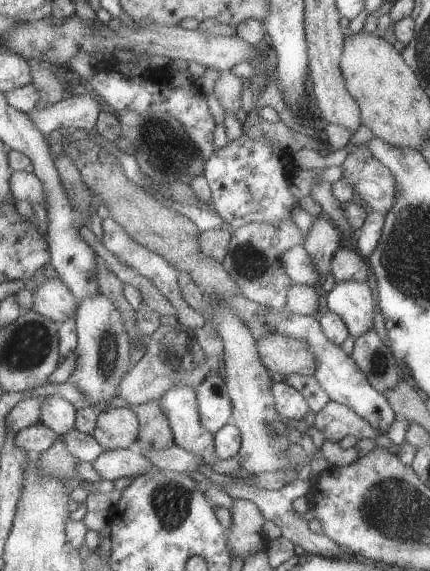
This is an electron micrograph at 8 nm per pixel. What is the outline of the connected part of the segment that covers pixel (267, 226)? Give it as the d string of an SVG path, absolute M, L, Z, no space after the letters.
M269 221L250 222L232 232L228 253L222 263L249 300L274 310L285 310L290 288L295 282L282 265L282 254L305 242L306 236L295 221L281 221L279 227Z

